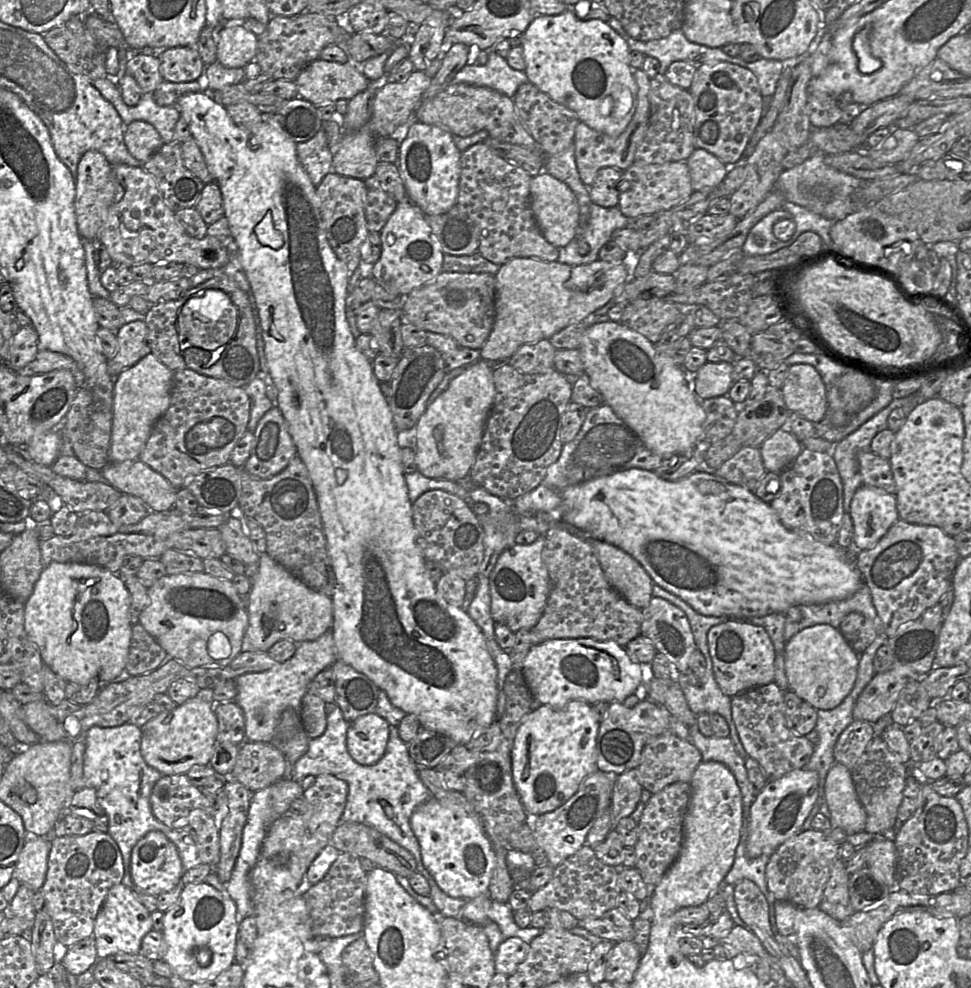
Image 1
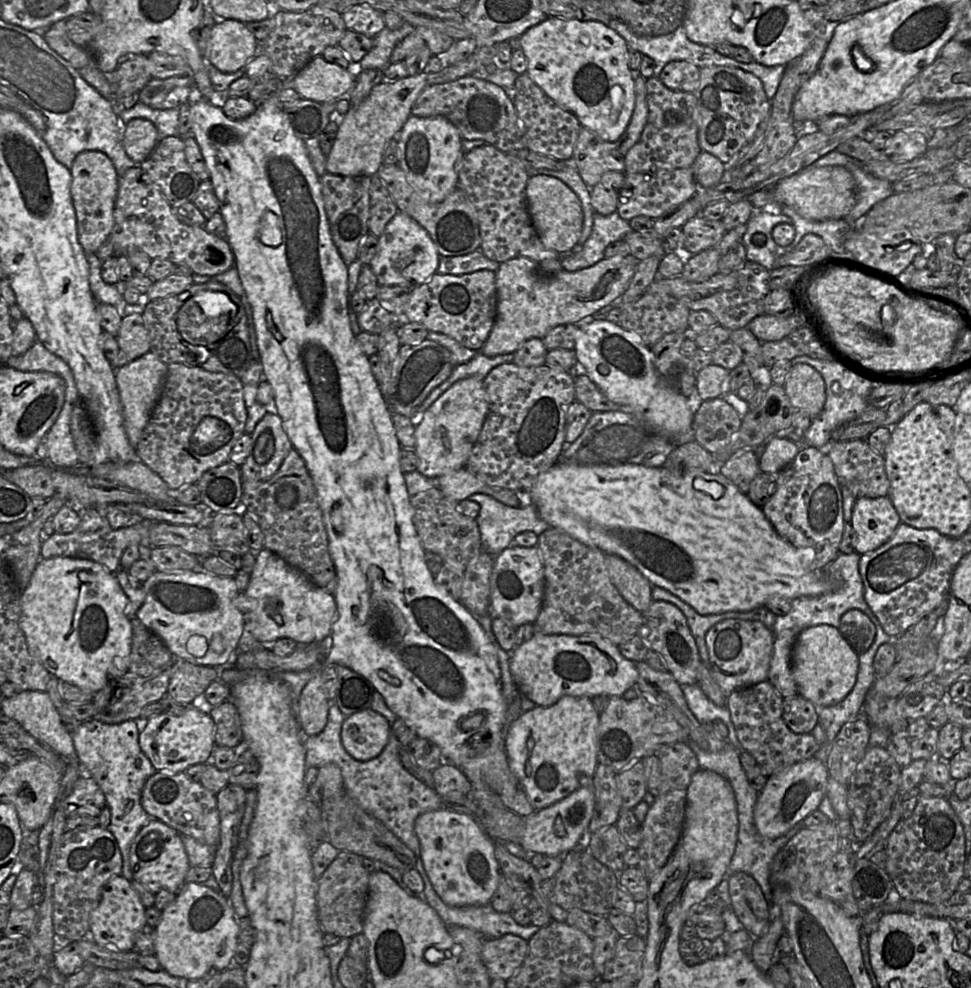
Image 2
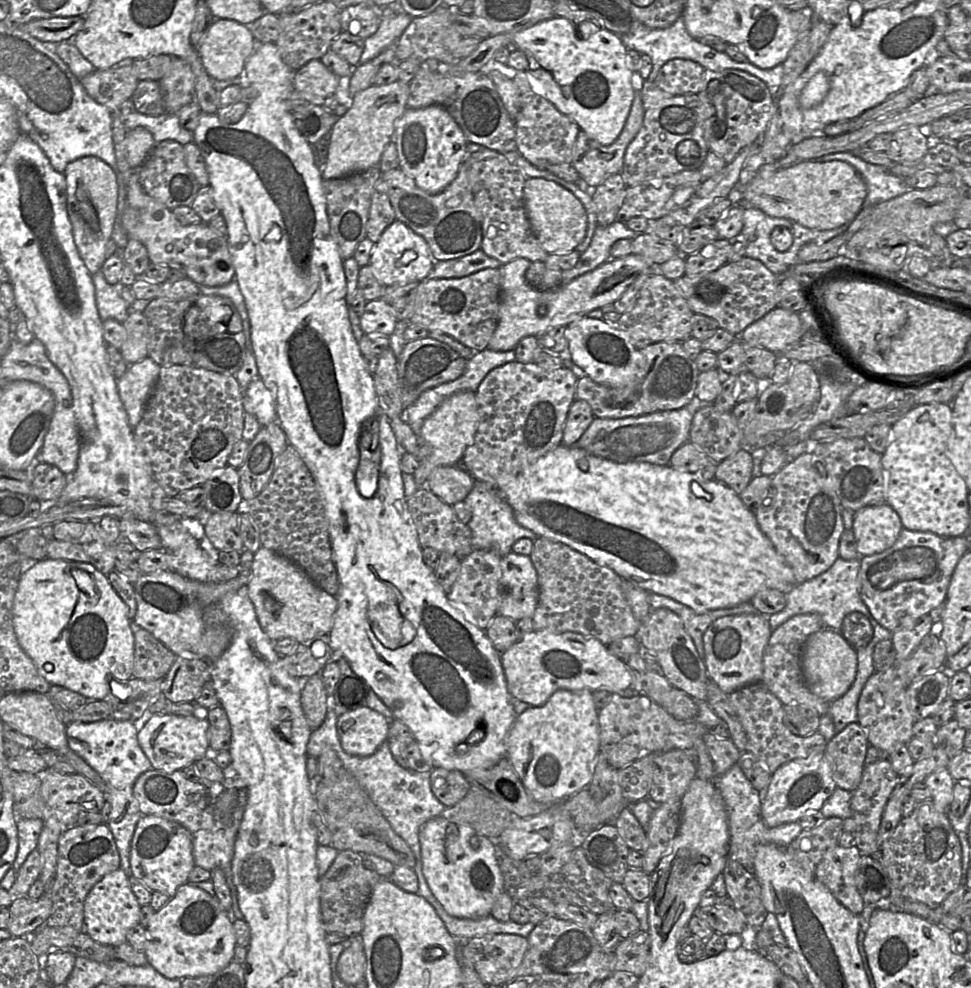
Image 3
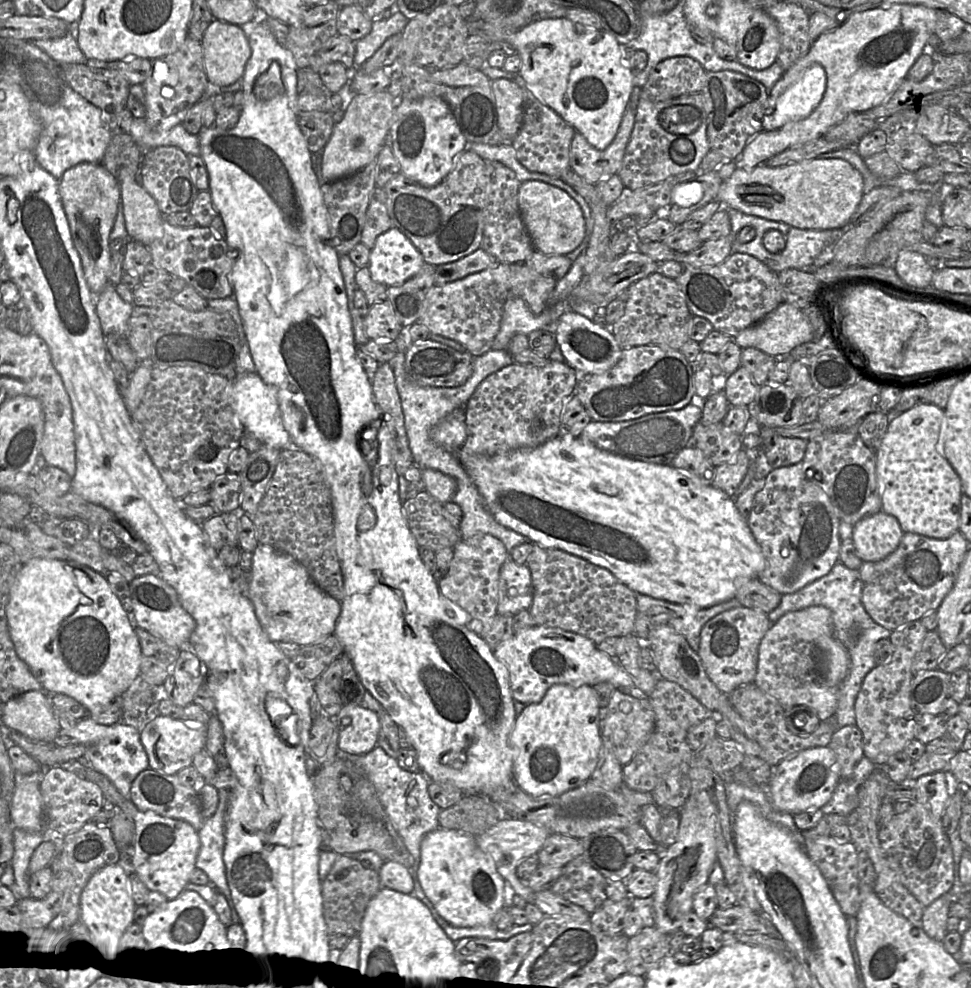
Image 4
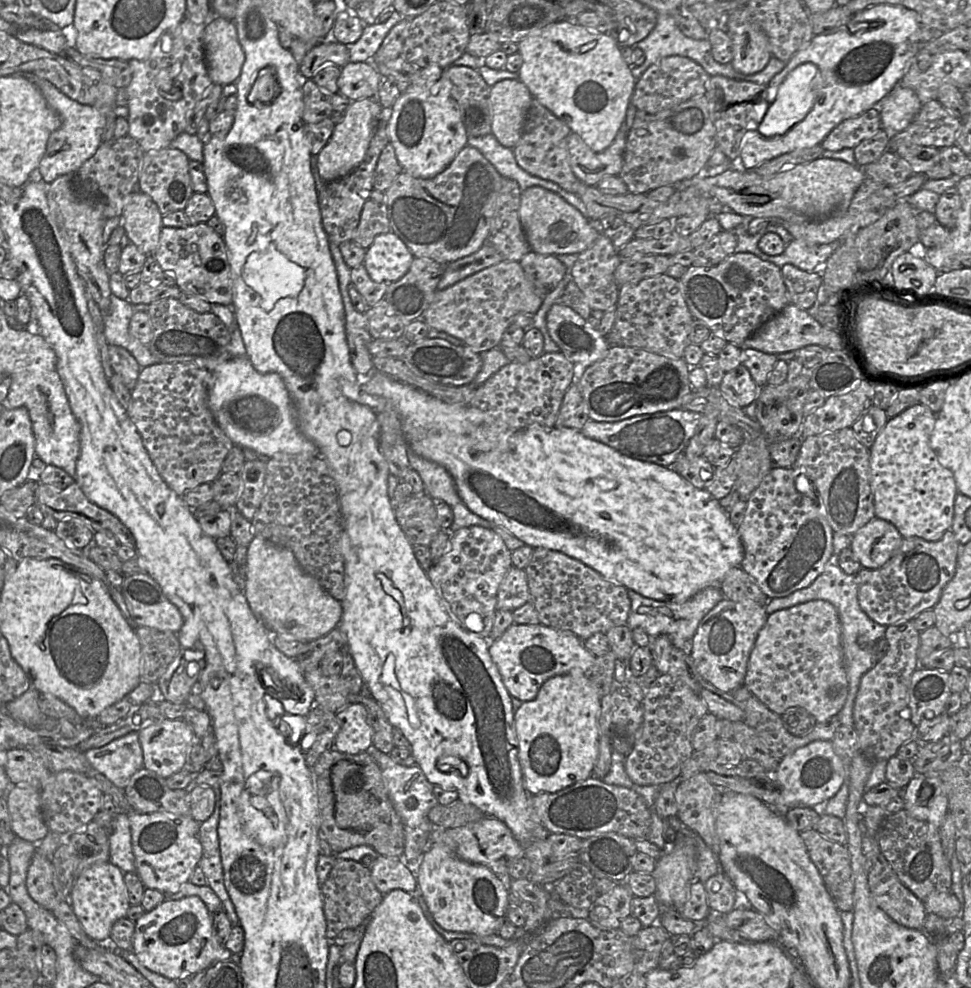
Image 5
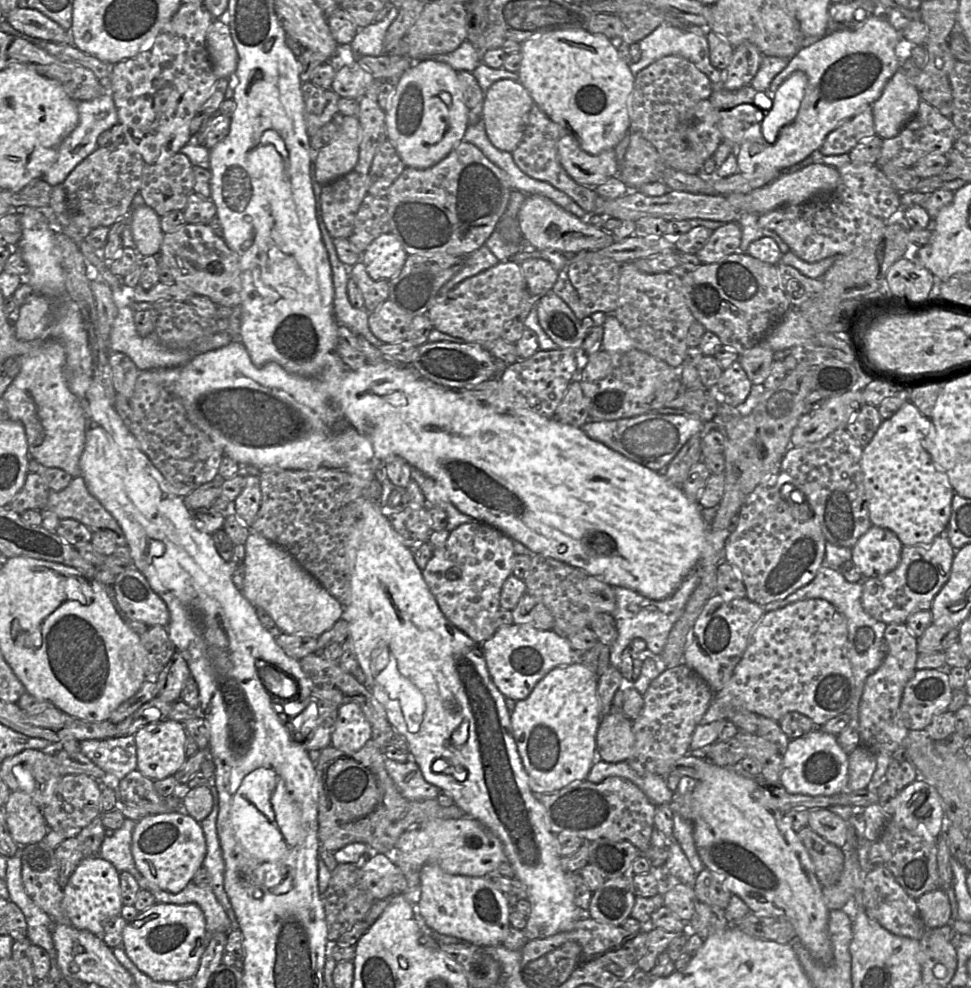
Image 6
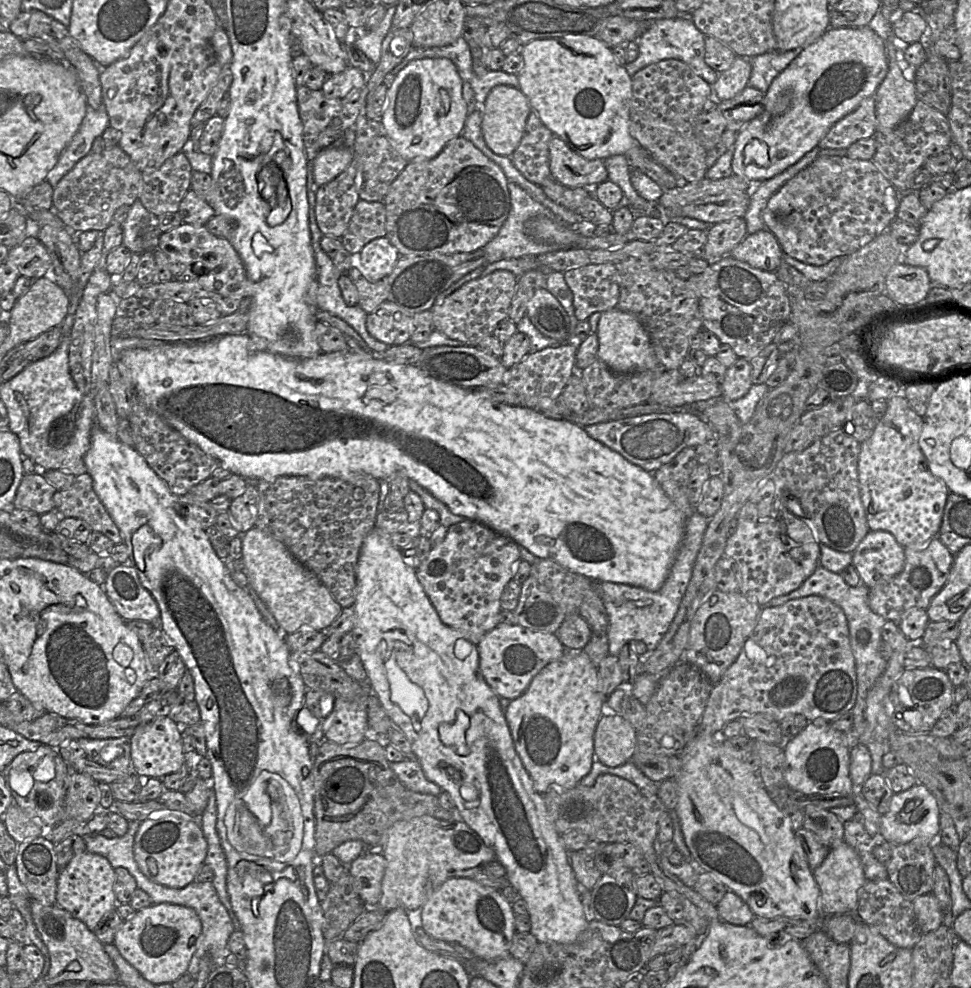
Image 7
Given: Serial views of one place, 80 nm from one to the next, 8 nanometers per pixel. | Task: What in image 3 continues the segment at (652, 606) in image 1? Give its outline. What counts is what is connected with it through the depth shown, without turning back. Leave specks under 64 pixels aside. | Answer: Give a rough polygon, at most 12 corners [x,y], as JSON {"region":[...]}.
{"region":[[651,609],[639,642],[673,687],[707,701],[711,679],[683,621]]}

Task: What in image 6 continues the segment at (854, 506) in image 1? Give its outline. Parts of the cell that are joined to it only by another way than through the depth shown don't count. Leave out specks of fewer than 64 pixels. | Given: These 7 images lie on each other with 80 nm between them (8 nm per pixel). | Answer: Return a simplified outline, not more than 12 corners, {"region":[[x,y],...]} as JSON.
{"region":[[871,525],[852,547],[863,578],[897,567],[893,531]]}

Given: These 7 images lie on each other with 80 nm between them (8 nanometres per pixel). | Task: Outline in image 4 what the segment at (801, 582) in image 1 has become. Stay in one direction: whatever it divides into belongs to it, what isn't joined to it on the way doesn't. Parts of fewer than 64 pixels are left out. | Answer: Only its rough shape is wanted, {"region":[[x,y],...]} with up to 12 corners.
{"region":[[580,437],[456,456],[499,524],[707,608],[765,567],[734,499]]}

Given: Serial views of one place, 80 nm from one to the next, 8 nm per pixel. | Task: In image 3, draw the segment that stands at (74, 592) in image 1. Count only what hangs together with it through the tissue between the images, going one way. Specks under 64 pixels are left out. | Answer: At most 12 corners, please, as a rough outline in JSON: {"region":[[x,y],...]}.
{"region":[[92,564],[23,572],[17,641],[52,686],[133,677],[128,608]]}

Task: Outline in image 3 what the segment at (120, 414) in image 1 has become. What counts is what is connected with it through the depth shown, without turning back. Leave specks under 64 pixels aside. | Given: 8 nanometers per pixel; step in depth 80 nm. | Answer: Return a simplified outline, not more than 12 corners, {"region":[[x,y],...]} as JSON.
{"region":[[147,356],[117,379],[133,429],[141,420],[161,366]]}

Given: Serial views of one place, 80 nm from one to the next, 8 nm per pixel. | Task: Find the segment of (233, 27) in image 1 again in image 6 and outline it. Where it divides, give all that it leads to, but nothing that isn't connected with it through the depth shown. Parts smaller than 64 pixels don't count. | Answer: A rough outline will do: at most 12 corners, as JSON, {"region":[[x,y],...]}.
{"region":[[224,17],[206,45],[216,78],[231,78],[238,53]]}

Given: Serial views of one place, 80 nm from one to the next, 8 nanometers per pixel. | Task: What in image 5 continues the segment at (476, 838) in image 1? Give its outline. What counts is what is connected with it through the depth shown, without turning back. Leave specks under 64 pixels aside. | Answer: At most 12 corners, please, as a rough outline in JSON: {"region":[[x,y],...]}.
{"region":[[431,844],[418,885],[444,930],[498,934],[508,891]]}

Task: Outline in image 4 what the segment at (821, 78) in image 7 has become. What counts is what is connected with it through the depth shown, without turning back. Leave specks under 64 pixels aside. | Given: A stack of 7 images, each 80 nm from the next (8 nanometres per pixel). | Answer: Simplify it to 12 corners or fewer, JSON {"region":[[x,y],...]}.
{"region":[[934,10],[852,14],[812,42],[769,95],[812,65],[827,84],[806,118],[761,131],[754,168],[889,99],[934,33]]}

